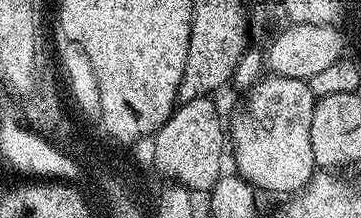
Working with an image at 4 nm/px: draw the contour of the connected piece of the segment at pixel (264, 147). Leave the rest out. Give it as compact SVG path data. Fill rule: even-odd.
M263 75L246 90L247 106L229 125L229 145L235 148L234 172L256 190L295 195L307 188L317 172L309 127L316 98L310 84L296 77Z

